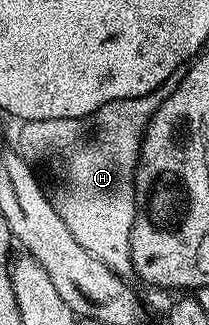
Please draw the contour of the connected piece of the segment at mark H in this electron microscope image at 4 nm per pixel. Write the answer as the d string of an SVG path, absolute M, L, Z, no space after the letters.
M188 66L180 67L151 95L120 99L103 105L92 116L93 131L97 135L90 139L81 135L86 124L76 119L30 119L20 124L21 132L17 135L16 146L26 159L38 161L48 151L62 151L65 154L65 175L69 180L65 183L65 192L56 196L57 211L63 221L67 221L71 237L75 237L75 241L79 241L91 257L99 257L99 261L103 261L103 265L111 268L116 275L125 277L133 270L129 238L139 210L135 198L135 168L141 153L142 134L159 105L163 105L163 101L179 89L179 81L183 81L188 72Z

